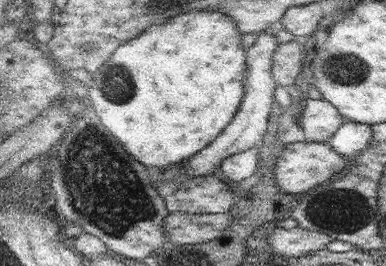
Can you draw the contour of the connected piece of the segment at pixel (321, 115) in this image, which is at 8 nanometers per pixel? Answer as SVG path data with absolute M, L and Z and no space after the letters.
M325 98L308 99L299 119L307 140L323 144L329 143L346 121L346 116Z

